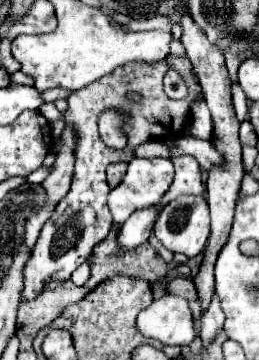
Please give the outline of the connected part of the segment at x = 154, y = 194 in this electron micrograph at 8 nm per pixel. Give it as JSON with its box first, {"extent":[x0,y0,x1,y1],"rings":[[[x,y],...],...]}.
{"extent":[108,158,174,228],"rings":[[[132,158],[132,162],[128,162],[128,172],[124,180],[108,196],[112,226],[120,228],[132,212],[154,206],[162,198],[162,194],[170,188],[172,174],[174,174],[174,166],[170,158]]]}

